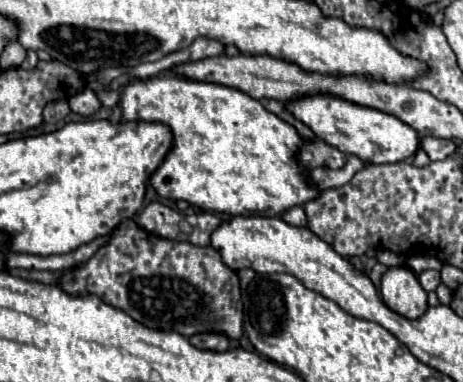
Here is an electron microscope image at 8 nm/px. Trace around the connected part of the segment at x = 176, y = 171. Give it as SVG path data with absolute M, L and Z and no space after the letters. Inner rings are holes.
M155 76L149 80L129 82L121 90L119 108L121 122L161 122L171 128L171 150L167 152L165 162L161 162L149 178L149 184L157 190L157 194L167 200L187 200L201 210L221 216L279 216L293 206L303 206L319 194L315 186L307 184L301 168L297 166L295 152L299 150L299 136L295 128L267 112L259 100L237 88L181 76Z

